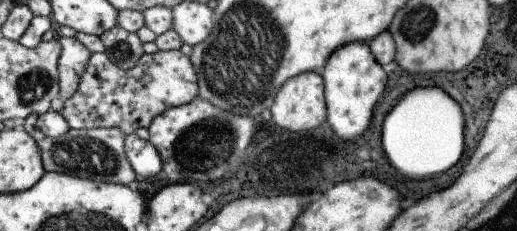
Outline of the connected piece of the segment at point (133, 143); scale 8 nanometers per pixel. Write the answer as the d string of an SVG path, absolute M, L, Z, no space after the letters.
M131 133L126 138L126 153L138 176L153 178L164 170L164 160L159 149L148 139Z

